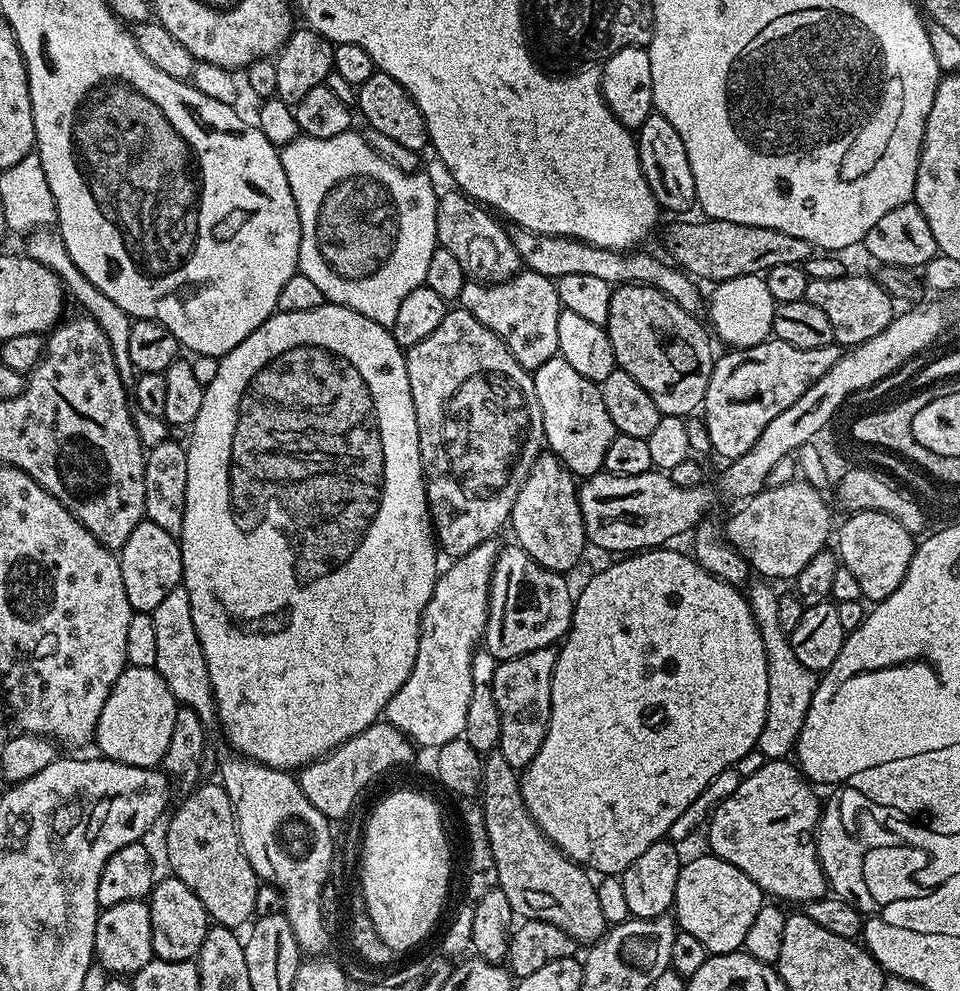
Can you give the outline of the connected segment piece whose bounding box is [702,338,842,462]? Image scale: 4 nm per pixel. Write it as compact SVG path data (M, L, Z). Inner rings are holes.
M775 338L749 348L728 350L725 356L717 355L702 405L702 419L706 430L710 430L712 452L725 456L728 462L746 454L746 450L758 442L758 434L762 434L782 410L794 406L822 374L838 363L841 355L835 343L821 348L799 348Z

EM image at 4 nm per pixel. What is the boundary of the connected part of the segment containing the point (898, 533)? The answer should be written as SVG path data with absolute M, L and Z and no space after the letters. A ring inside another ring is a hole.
M854 512L847 518L849 520L838 528L838 559L842 567L850 570L854 578L858 578L858 586L862 586L862 597L865 601L879 602L890 598L890 594L898 590L902 578L906 578L906 570L916 553L917 541L913 533L908 532L902 522L890 518L890 514Z

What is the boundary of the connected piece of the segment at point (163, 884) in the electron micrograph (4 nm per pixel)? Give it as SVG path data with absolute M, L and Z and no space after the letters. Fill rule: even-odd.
M165 875L165 880L157 879L146 903L150 910L150 934L152 935L152 955L166 962L195 961L202 942L210 927L208 911L198 902L198 894L186 886L177 876Z

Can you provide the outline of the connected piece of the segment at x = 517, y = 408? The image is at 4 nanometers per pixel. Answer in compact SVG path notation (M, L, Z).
M459 306L445 314L434 334L407 349L404 361L418 418L420 465L424 468L424 488L428 491L428 511L432 513L436 542L448 558L465 556L474 546L493 539L495 532L509 523L521 482L521 477L512 473L512 463L525 451L520 468L521 473L527 474L541 455L541 445L532 444L541 439L544 430L533 373L518 366L501 340L482 326L474 314Z

